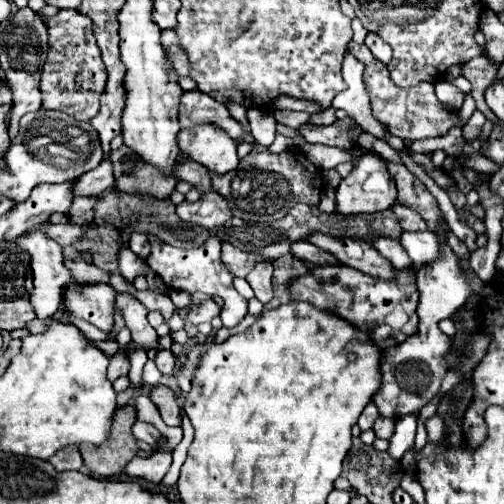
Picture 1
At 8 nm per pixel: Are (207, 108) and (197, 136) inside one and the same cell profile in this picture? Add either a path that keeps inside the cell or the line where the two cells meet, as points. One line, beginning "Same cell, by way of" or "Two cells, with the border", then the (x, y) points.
Two cells, with the border (181, 128), (192, 129), (192, 127), (201, 124), (213, 125), (225, 131), (235, 140)

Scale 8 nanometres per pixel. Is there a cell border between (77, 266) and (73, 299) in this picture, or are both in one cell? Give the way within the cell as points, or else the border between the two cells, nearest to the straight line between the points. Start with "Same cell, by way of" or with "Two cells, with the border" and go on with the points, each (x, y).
Two cells, with the border (71, 282), (80, 285), (95, 285), (109, 283)

